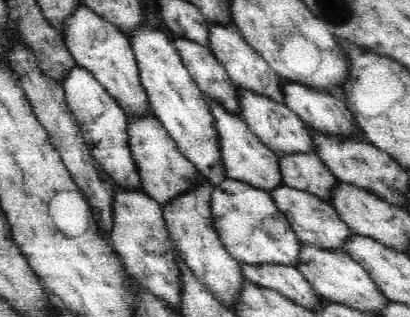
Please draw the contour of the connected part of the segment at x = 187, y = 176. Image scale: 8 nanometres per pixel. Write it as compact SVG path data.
M146 116L142 119L128 118L127 125L130 151L132 151L132 158L136 163L146 195L160 204L160 207L166 208L174 199L191 191L200 174L196 167L180 154L172 138L162 127L162 123L153 116Z

